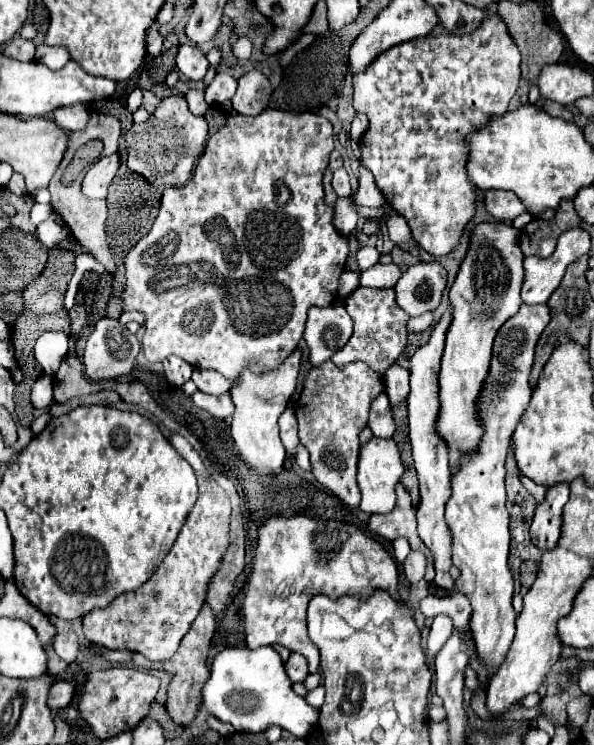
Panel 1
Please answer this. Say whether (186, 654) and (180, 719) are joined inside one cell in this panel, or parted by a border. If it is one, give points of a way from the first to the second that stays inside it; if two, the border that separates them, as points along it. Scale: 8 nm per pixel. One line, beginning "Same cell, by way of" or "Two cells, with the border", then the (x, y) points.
Same cell, by way of (186, 686)

